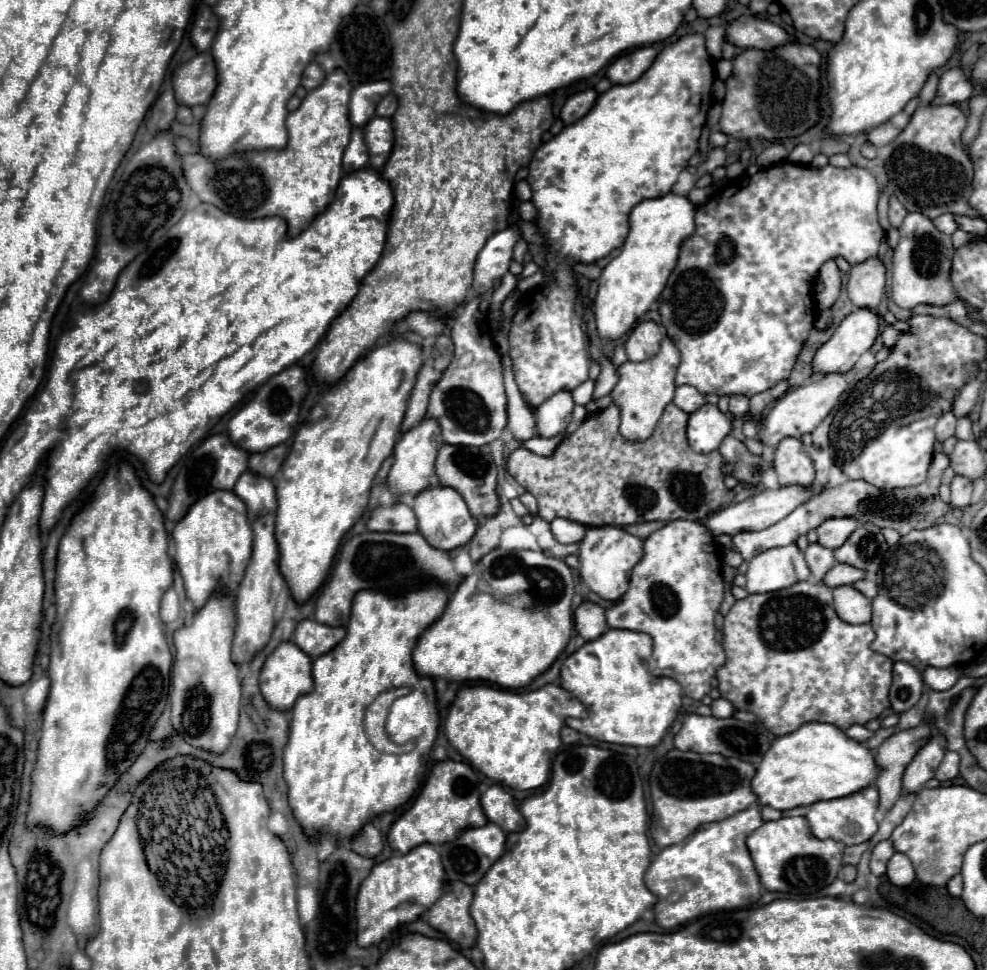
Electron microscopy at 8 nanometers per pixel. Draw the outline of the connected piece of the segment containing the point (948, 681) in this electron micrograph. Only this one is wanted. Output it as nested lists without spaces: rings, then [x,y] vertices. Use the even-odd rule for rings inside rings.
[[[930,667],[930,669],[922,671],[924,683],[930,689],[934,689],[934,691],[946,691],[946,689],[950,689],[960,679],[960,675],[962,675],[962,671],[958,667],[946,667],[946,669]]]

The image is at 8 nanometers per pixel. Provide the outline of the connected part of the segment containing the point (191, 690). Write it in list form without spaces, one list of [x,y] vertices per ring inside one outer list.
[[[234,599],[210,601],[202,613],[194,613],[190,625],[174,633],[176,663],[172,667],[170,719],[176,733],[192,747],[222,755],[238,727],[242,685],[238,679],[238,665],[230,659],[234,637]]]

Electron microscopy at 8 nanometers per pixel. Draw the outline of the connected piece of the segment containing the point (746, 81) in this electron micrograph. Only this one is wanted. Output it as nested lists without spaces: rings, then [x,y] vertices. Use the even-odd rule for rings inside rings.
[[[798,41],[776,49],[746,49],[734,59],[734,73],[726,79],[726,97],[718,127],[734,139],[762,137],[768,141],[796,137],[818,121],[820,55],[812,45]]]

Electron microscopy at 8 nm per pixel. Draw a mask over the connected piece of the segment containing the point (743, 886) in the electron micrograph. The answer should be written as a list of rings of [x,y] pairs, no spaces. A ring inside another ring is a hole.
[[[748,807],[744,811],[738,811],[722,821],[714,821],[714,823],[706,823],[700,829],[696,829],[692,835],[686,837],[684,843],[678,845],[670,845],[664,847],[656,859],[652,861],[652,865],[646,871],[646,887],[658,897],[658,903],[654,907],[656,913],[656,923],[662,929],[670,929],[674,931],[674,927],[696,919],[708,911],[718,911],[718,909],[738,909],[756,903],[762,894],[761,883],[758,873],[754,869],[752,857],[748,853],[748,847],[744,845],[744,839],[748,837],[748,833],[752,833],[754,829],[758,829],[762,825],[762,817],[760,817],[760,809],[758,807]]]

